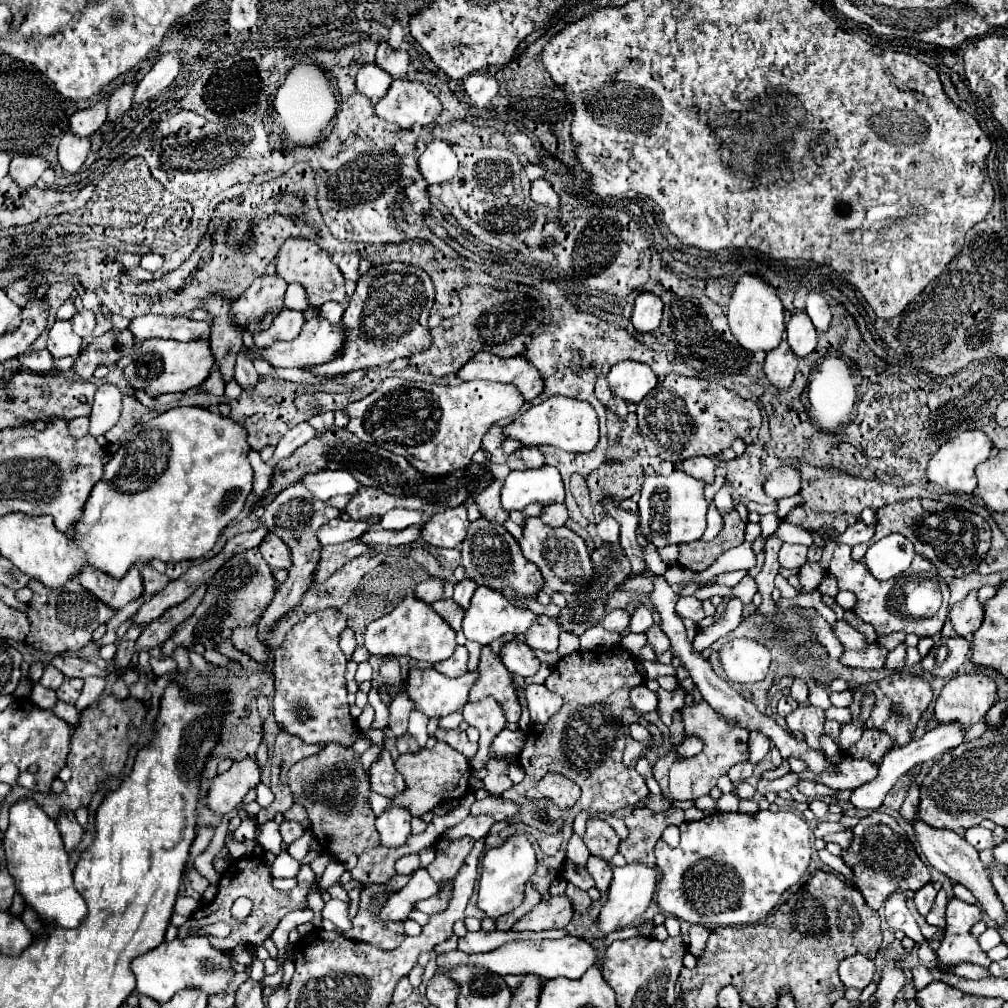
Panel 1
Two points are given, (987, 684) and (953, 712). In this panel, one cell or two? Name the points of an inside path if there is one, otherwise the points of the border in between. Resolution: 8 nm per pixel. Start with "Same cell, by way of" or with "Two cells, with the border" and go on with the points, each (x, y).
Same cell, by way of (973, 707)

